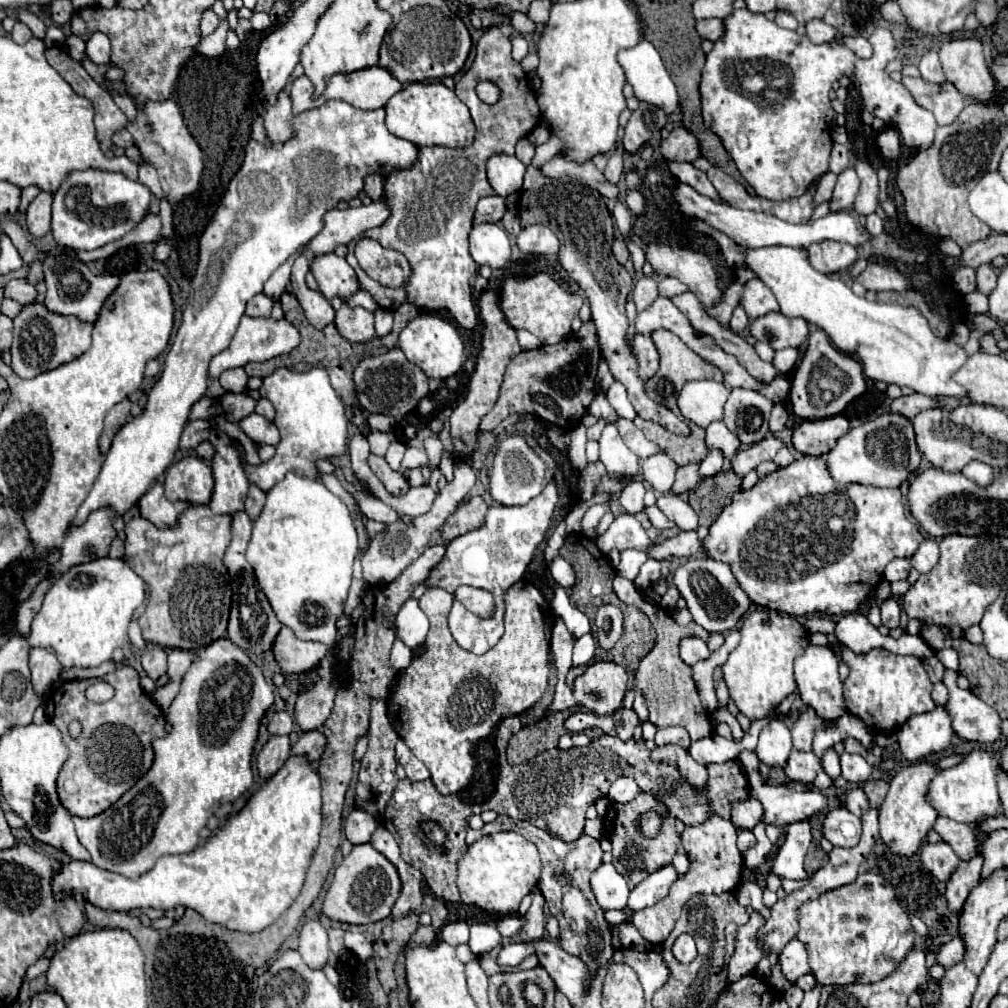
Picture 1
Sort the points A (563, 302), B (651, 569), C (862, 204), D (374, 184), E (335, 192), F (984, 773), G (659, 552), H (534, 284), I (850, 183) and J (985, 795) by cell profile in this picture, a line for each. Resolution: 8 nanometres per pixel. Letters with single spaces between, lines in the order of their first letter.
A H
B
C
D
E
F J
G
I

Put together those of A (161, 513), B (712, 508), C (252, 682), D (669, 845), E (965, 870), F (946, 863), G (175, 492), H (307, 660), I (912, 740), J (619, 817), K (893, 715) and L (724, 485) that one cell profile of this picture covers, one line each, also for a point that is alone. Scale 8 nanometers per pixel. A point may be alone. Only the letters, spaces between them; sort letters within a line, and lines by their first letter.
A
B L
C
D J
E
F
G
H
I
K

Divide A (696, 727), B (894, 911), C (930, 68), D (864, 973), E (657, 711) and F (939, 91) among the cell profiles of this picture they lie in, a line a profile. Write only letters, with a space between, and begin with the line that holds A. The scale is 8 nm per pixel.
A E
B D
C
F

